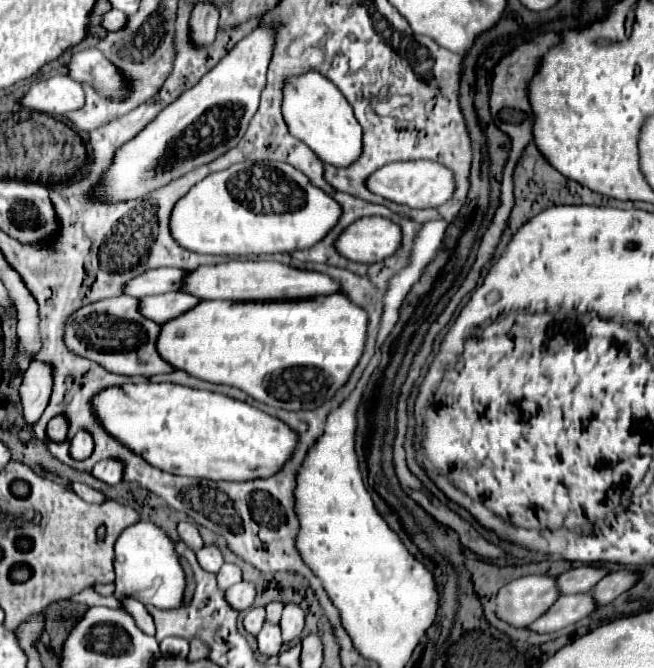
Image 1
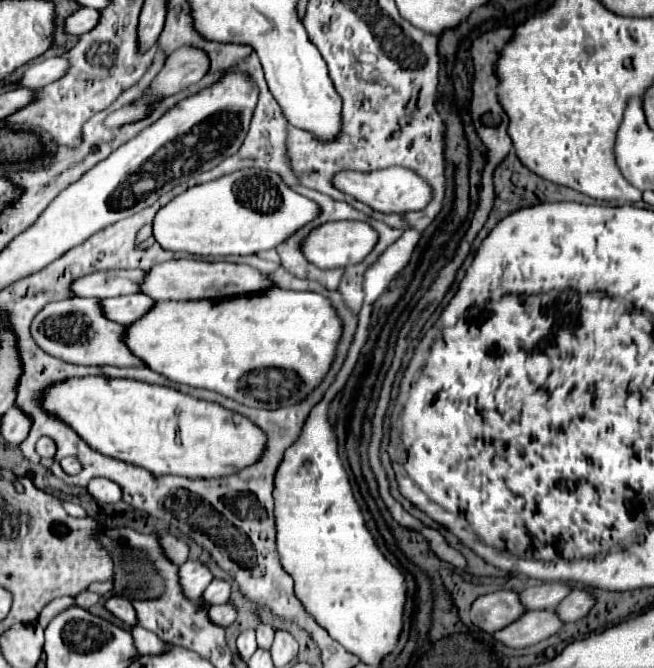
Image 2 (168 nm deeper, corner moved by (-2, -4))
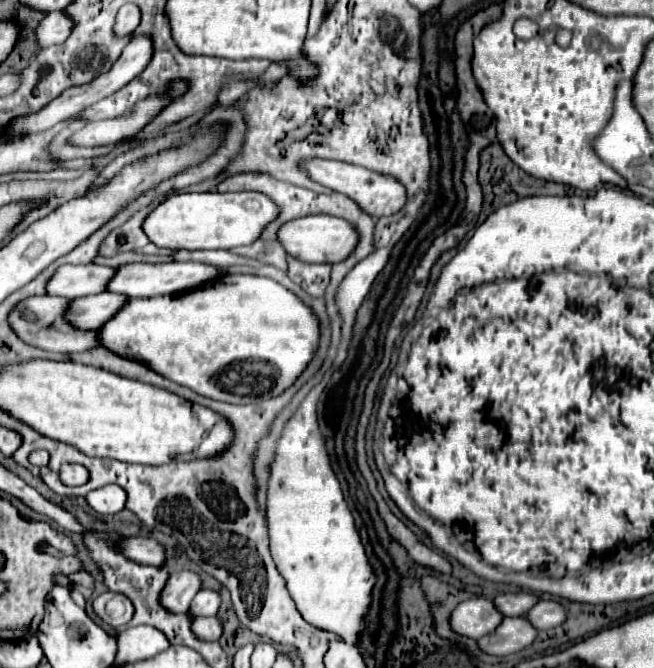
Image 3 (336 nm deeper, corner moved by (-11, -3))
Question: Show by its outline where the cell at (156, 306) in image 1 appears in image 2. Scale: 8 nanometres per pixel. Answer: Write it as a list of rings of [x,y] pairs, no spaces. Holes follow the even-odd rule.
[[[120,295],[112,299],[102,299],[102,313],[106,319],[112,319],[122,325],[134,323],[134,319],[140,319],[150,307],[152,299],[146,299],[146,295]]]

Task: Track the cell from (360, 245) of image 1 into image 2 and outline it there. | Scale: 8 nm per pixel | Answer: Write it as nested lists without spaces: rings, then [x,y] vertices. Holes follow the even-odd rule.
[[[330,221],[322,223],[320,227],[312,229],[302,239],[302,255],[320,269],[332,269],[332,267],[346,267],[352,263],[360,263],[376,245],[376,231],[362,221]]]

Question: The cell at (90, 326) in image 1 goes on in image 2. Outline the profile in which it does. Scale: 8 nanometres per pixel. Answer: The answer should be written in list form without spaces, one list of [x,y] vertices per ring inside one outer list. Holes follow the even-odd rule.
[[[70,297],[48,303],[32,319],[30,335],[42,351],[48,355],[80,365],[114,365],[114,367],[144,367],[144,363],[130,355],[130,349],[122,343],[124,325],[114,323],[102,315],[98,299]]]

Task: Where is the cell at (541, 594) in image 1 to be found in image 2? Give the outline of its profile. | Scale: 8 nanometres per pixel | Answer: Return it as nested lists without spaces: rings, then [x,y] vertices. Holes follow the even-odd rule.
[[[516,591],[488,593],[470,605],[470,621],[486,633],[496,633],[522,613],[522,603],[518,603]]]

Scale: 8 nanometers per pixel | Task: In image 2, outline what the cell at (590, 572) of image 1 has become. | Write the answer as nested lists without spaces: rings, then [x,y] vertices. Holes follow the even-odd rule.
[[[540,583],[530,589],[524,589],[520,593],[520,603],[526,607],[526,611],[554,609],[568,593],[570,589],[562,583]]]

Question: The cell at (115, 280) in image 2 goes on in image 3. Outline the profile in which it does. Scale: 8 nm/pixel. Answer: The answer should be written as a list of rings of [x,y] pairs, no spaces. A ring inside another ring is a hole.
[[[85,264],[85,266],[59,266],[55,276],[47,284],[47,292],[51,296],[63,296],[75,300],[79,296],[101,294],[107,292],[107,282],[115,276],[115,268],[99,266],[99,264]]]

